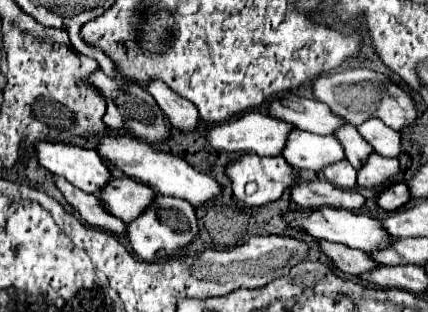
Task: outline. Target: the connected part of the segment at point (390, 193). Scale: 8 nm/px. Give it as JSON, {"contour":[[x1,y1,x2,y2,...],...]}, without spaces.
{"contour":[[391,183,387,189,383,189,375,201,381,209,385,211,395,211,399,207,403,207,407,201,411,199,411,195,407,193,407,185,405,183]]}

